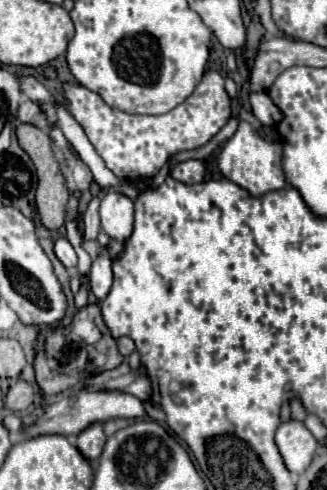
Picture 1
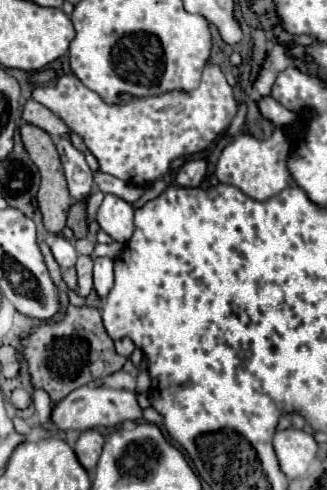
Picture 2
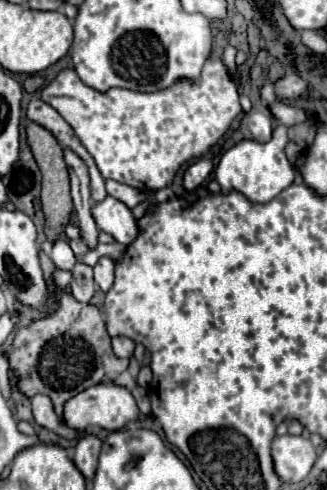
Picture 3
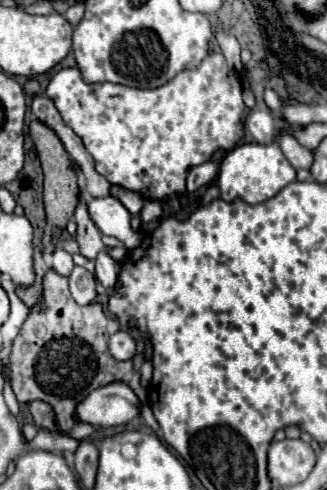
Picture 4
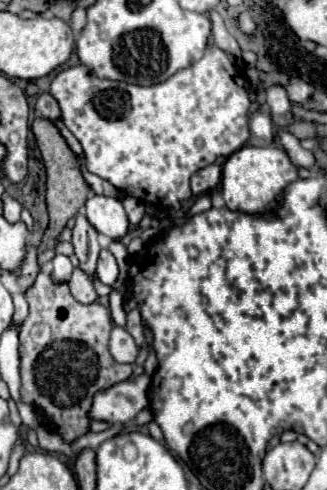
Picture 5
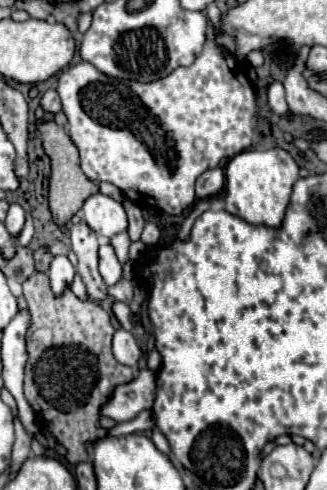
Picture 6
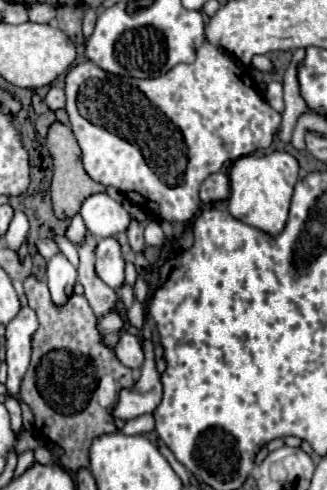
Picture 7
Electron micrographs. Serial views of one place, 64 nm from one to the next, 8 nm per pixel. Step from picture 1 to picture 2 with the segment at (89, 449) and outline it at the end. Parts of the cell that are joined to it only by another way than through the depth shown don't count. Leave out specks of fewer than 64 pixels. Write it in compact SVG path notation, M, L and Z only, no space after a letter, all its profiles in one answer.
M88 430L84 434L80 434L80 438L76 440L76 446L74 446L74 452L78 456L78 462L88 470L92 472L98 458L100 458L100 452L102 452L102 446L104 446L104 438L96 432L96 430Z

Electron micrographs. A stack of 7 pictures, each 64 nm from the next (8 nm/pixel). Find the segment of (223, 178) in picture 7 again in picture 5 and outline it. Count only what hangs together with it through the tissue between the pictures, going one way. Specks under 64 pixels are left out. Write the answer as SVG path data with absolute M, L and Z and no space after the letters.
M210 164L210 166L202 168L200 172L196 172L192 176L192 192L194 192L194 196L200 196L204 192L210 192L210 190L218 188L220 180L222 180L222 170L220 170L218 164Z

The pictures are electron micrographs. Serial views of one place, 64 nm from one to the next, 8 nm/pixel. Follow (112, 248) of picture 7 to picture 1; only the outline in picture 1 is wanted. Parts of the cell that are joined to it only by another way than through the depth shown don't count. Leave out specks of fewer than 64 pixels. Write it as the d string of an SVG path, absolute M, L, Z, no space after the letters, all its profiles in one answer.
M100 254L90 268L90 288L98 300L104 300L112 288L112 260L108 254Z

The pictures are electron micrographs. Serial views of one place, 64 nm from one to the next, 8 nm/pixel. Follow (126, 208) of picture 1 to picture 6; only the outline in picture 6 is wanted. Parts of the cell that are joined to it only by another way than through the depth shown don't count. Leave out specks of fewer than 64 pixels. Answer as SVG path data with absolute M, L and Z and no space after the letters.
M104 194L90 196L82 206L84 222L98 234L112 238L118 232L124 232L128 228L126 210L118 200L112 200Z

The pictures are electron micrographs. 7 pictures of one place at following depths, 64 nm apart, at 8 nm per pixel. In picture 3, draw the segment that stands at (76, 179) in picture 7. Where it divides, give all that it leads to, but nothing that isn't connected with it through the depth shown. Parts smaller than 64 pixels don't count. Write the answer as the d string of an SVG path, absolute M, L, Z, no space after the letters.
M30 122L26 126L26 134L28 134L28 144L32 148L32 154L40 166L40 172L42 172L42 210L46 216L44 234L46 234L48 242L56 242L74 212L74 204L72 204L72 196L70 196L68 168L64 164L64 150L58 144L58 140L44 126L40 126L36 122Z

